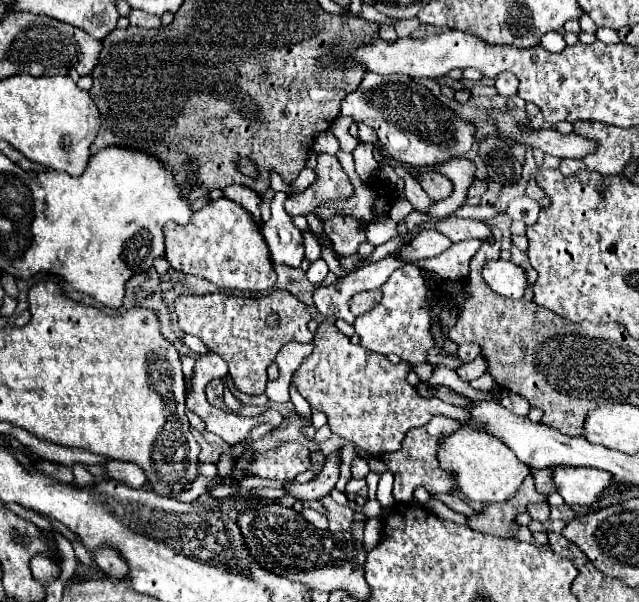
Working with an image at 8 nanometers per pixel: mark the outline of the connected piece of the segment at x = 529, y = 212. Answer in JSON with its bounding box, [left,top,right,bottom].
[508,196,540,226]

